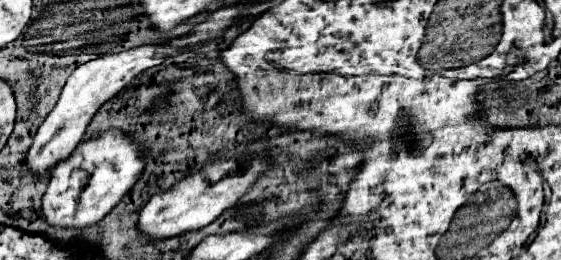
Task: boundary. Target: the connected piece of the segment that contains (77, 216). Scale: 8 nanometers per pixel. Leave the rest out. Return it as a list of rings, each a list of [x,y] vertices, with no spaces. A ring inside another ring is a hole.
[[[107,130],[97,138],[81,142],[73,154],[59,162],[43,196],[41,216],[49,226],[83,230],[95,226],[133,188],[143,172],[139,148],[121,130]]]

